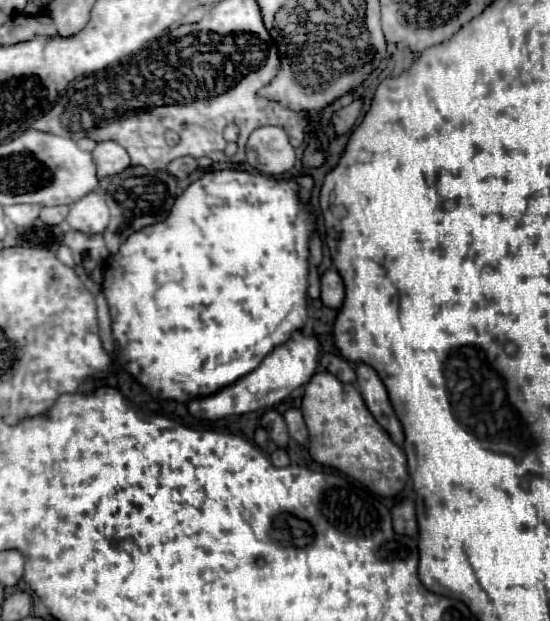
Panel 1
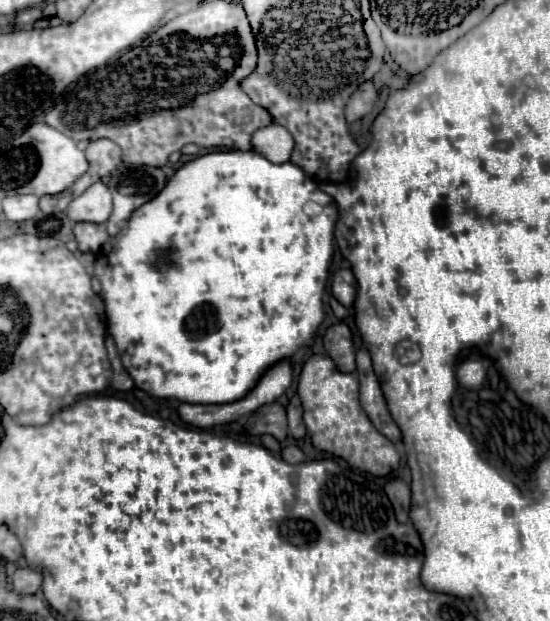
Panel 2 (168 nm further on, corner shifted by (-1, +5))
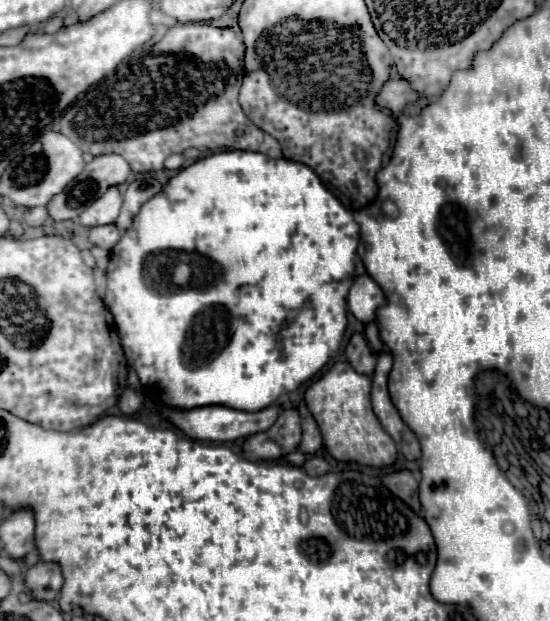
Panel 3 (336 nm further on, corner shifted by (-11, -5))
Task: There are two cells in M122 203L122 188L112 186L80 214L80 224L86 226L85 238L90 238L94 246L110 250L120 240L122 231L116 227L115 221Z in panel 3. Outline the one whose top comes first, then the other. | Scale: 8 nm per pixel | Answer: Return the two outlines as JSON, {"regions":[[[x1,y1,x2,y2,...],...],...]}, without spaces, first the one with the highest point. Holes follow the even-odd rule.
{"regions":[[[112,186,80,214,80,224,86,226,86,231,94,226,113,224,120,215,122,203,122,188]],[[116,223,94,226,85,234,85,238,90,238,94,246,100,246,103,250,110,250,120,240,122,231,116,227]]]}

